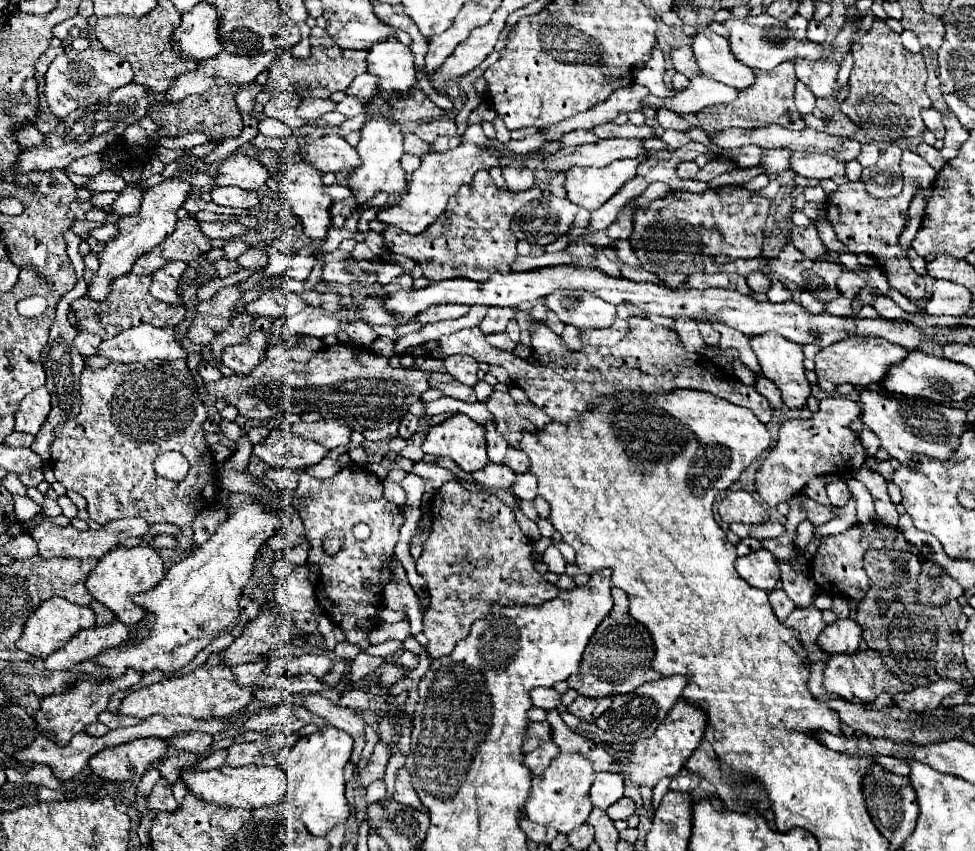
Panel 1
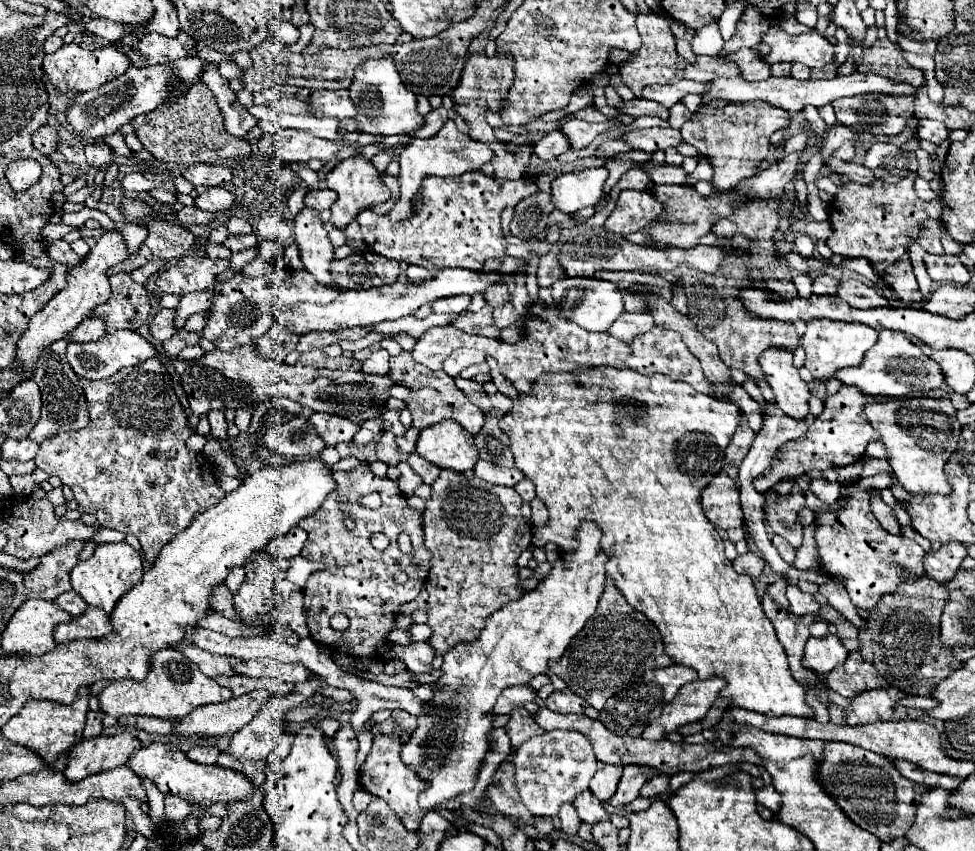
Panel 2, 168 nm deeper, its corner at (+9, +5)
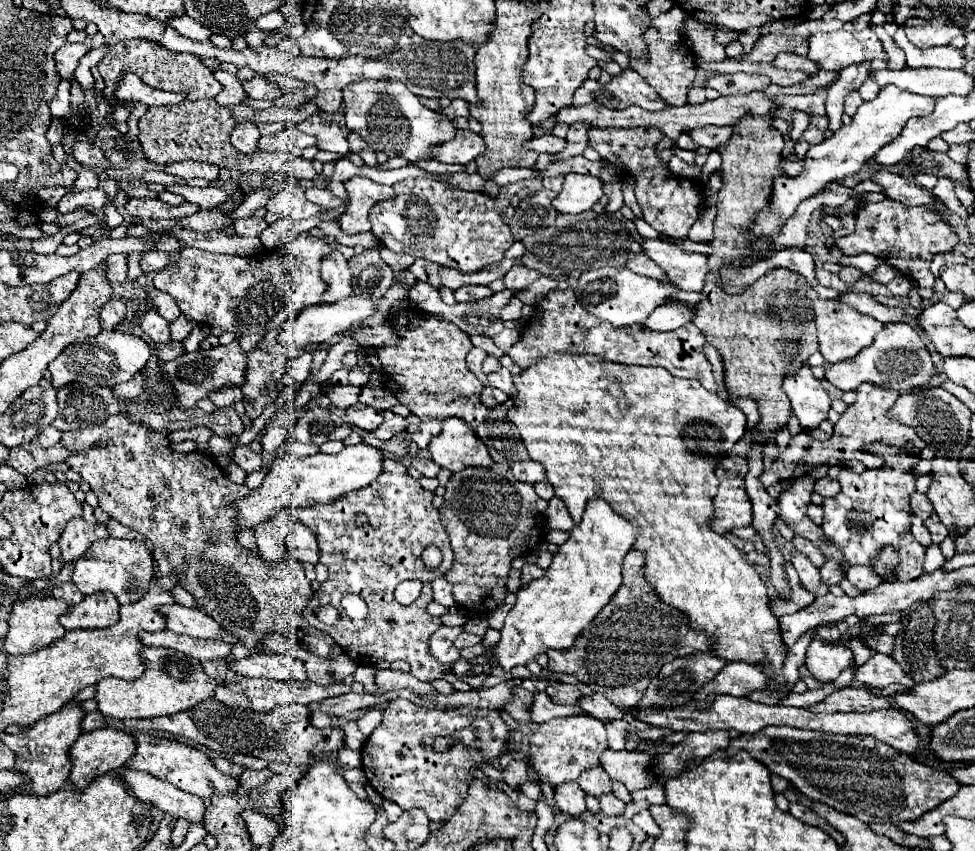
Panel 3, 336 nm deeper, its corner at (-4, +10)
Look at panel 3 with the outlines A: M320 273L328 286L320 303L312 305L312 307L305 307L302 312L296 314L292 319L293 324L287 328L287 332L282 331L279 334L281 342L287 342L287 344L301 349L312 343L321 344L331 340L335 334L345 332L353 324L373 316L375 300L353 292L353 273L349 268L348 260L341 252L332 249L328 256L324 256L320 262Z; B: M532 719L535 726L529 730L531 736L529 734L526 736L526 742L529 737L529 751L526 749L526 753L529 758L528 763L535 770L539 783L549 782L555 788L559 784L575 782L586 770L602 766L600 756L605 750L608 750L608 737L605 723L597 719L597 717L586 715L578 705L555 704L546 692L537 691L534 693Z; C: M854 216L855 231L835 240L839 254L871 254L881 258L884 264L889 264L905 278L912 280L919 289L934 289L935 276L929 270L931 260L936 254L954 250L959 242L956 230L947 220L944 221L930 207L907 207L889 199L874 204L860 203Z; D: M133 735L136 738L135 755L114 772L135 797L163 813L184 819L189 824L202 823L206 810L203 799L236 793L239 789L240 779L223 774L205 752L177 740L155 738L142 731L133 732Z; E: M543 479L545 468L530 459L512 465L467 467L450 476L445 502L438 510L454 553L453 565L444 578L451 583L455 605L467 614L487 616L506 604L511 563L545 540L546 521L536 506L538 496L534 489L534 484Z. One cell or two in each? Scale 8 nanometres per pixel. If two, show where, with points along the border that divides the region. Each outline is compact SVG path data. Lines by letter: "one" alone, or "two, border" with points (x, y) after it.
A: two, border (353, 293), (334, 302), (320, 303)
B: two, border (585, 715), (554, 717), (535, 725)
C: one
D: two, border (124, 766), (169, 781), (183, 791), (198, 795), (202, 799)
E: two, border (510, 465), (509, 469), (516, 479), (527, 481), (533, 485)

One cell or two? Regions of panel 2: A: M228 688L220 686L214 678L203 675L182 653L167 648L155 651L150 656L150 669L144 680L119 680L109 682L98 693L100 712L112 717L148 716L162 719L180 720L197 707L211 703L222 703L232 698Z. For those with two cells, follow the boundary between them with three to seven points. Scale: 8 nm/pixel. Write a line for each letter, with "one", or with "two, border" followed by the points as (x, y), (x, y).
A: one

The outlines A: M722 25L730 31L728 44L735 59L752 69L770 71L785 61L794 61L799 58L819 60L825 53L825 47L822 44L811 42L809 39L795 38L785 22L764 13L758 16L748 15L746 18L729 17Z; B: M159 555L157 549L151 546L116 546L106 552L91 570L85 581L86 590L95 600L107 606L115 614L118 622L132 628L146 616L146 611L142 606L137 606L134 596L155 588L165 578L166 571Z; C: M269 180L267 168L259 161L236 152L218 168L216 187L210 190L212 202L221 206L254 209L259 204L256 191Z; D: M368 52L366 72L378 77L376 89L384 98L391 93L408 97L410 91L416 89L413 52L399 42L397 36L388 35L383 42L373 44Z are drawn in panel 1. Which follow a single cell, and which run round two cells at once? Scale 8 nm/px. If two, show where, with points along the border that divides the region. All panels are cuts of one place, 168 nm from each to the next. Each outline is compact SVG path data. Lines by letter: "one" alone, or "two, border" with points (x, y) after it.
A: one
B: one
C: two, border (216, 187), (236, 186), (255, 191)
D: one

